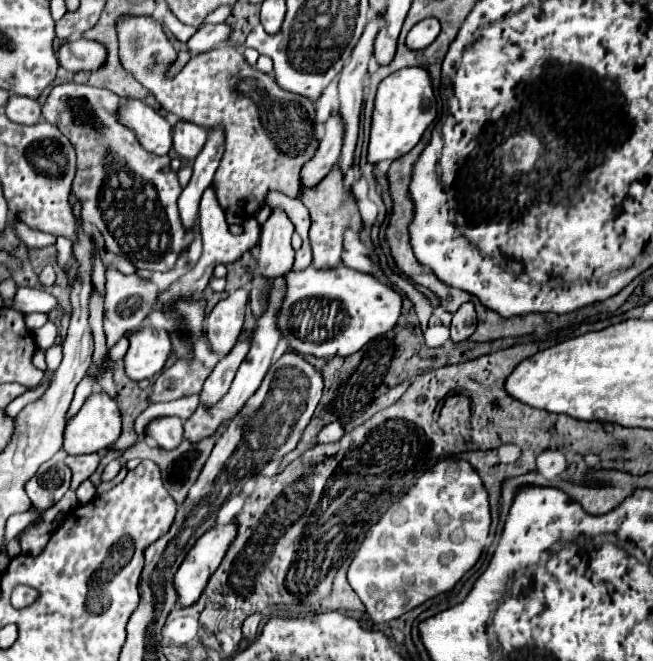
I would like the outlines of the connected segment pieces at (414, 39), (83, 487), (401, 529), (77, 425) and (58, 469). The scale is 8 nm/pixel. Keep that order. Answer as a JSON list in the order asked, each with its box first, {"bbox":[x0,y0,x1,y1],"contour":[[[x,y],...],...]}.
[{"bbox":[406,18,440,50],"contour":[[[426,18],[408,32],[406,46],[410,50],[424,50],[428,44],[432,44],[432,40],[438,36],[438,32],[440,32],[438,20],[436,18]]]},{"bbox":[76,480,96,504],"contour":[[[84,480],[84,482],[80,484],[80,488],[76,490],[78,504],[88,504],[88,500],[92,500],[92,498],[94,498],[94,494],[96,494],[96,488],[94,488],[94,484],[92,484],[90,480]]]},{"bbox":[348,458,492,624],"contour":[[[454,458],[440,460],[432,468],[428,468],[406,490],[402,498],[390,504],[376,524],[372,524],[366,530],[364,540],[360,542],[350,562],[348,584],[366,606],[366,612],[372,618],[372,622],[384,624],[394,618],[400,618],[402,614],[424,604],[426,600],[452,590],[460,582],[460,578],[468,570],[472,570],[472,566],[478,562],[486,546],[490,524],[492,516],[490,516],[488,490],[484,488],[484,482],[476,474],[476,468],[466,460],[454,460]]]},{"bbox":[64,392,122,454],"contour":[[[92,392],[84,406],[74,414],[66,428],[64,428],[64,450],[68,454],[92,454],[100,452],[108,446],[112,446],[122,430],[122,420],[120,420],[120,410],[114,398],[110,398],[106,392]]]},{"bbox":[26,460,70,510],"contour":[[[48,460],[44,462],[36,476],[28,480],[26,494],[30,496],[34,508],[48,510],[52,504],[56,504],[70,488],[70,468],[64,462]]]}]

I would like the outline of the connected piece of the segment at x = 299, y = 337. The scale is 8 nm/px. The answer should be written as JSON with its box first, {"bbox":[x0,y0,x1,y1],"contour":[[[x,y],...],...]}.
{"bbox":[276,266,402,360],"contour":[[[308,266],[288,272],[284,280],[286,294],[278,310],[276,326],[288,340],[292,352],[302,356],[310,354],[324,360],[332,356],[350,356],[372,338],[394,328],[402,310],[402,298],[394,288],[380,284],[372,274],[346,266],[336,266],[332,270]]]}

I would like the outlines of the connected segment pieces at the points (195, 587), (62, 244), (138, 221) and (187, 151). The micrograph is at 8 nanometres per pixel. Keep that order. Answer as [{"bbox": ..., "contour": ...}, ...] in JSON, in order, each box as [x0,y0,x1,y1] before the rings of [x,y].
[{"bbox":[174,522,236,608],"contour":[[[234,522],[222,524],[214,530],[208,530],[198,540],[198,544],[188,552],[188,556],[180,564],[174,578],[174,588],[178,594],[180,606],[184,608],[192,606],[200,598],[208,578],[220,566],[234,538],[236,538],[236,524]]]},{"bbox":[56,236,76,278],"contour":[[[56,236],[56,262],[62,266],[62,270],[68,268],[70,278],[76,272],[76,262],[72,258],[72,242],[64,236]]]},{"bbox":[42,82,196,272],"contour":[[[74,82],[58,84],[50,90],[46,102],[42,104],[42,118],[54,124],[76,148],[78,154],[78,172],[74,178],[72,190],[76,196],[82,196],[82,220],[94,224],[110,252],[120,258],[126,258],[136,268],[168,272],[174,268],[180,252],[192,244],[196,238],[196,228],[184,228],[178,214],[178,196],[182,186],[176,178],[176,172],[170,168],[170,158],[158,158],[156,154],[146,152],[136,140],[134,132],[124,128],[116,120],[118,96],[108,90],[82,86]]]},{"bbox":[172,120,206,158],"contour":[[[178,120],[172,126],[172,146],[182,158],[194,158],[206,144],[206,130]]]}]

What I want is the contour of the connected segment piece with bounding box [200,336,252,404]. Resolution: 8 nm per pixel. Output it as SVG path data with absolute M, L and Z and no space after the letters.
M252 336L240 340L232 348L232 352L228 352L228 356L220 358L220 362L216 364L216 368L212 370L212 374L204 382L204 388L200 392L200 402L204 402L204 404L216 404L228 392L228 386L232 384L238 366L242 364L242 360L246 358L246 354L250 350L250 344L252 344Z

